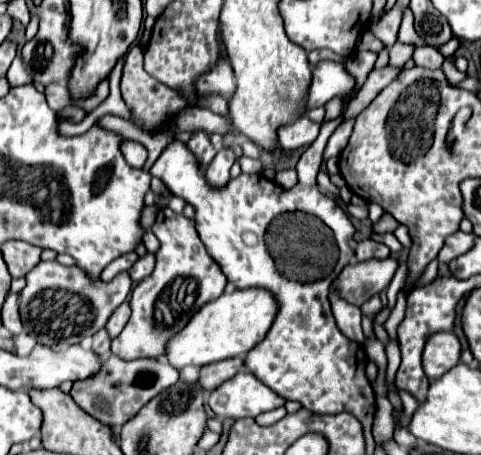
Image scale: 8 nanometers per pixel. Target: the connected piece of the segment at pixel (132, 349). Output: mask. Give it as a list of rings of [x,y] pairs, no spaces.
[[[161,208],[153,224],[153,234],[161,242],[157,250],[155,270],[141,280],[131,298],[131,318],[123,332],[113,340],[111,350],[121,360],[137,358],[161,358],[165,356],[165,344],[179,332],[187,322],[199,312],[201,306],[219,298],[227,284],[225,274],[219,264],[209,256],[205,244],[201,242],[195,222],[187,220],[183,214],[175,214],[171,208]]]

